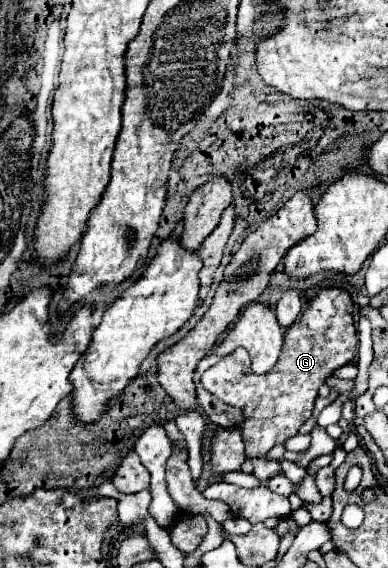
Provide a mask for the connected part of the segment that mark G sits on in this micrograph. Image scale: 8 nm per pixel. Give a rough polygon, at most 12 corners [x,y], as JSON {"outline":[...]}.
{"outline":[[321,288],[253,374],[237,348],[201,374],[245,412],[249,458],[307,421],[325,378],[357,356],[353,302]]}

